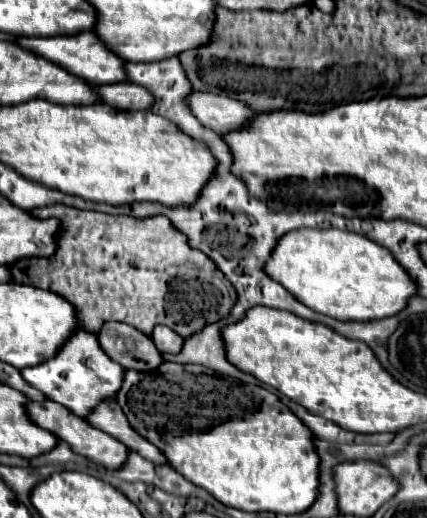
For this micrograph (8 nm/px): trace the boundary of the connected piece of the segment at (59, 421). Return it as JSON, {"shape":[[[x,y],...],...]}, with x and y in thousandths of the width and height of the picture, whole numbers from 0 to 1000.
{"shape":[[[101,774],[101,778],[63,778],[63,793],[68,793],[68,805],[101,828],[119,832],[124,840],[133,840],[143,851],[157,851],[166,859],[166,867],[194,882],[204,882],[208,890],[218,894],[232,894],[251,905],[269,905],[269,902],[288,902],[288,886],[297,886],[297,863],[274,851],[269,844],[251,840],[246,832],[237,828],[222,828],[208,820],[204,809],[194,805],[180,805],[180,801],[166,801],[166,793],[157,793],[157,786],[129,778],[129,774]]]}

